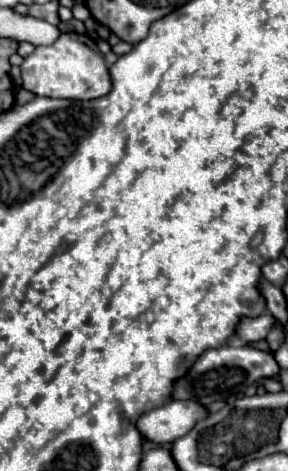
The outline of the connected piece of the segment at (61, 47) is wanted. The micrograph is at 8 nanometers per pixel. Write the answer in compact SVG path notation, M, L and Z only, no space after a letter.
M63 33L53 45L37 47L21 63L23 87L41 97L53 99L97 99L111 91L111 77L97 45L77 33Z

